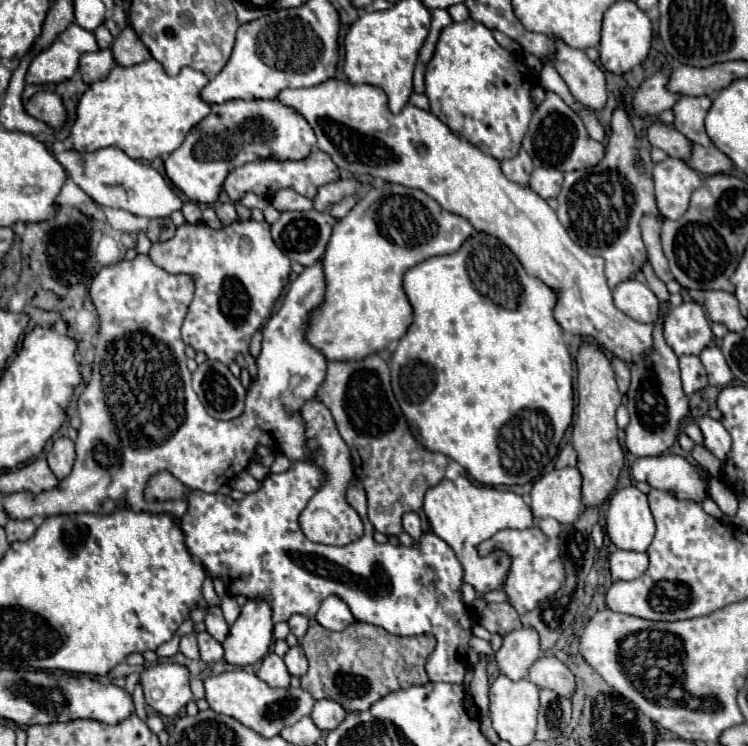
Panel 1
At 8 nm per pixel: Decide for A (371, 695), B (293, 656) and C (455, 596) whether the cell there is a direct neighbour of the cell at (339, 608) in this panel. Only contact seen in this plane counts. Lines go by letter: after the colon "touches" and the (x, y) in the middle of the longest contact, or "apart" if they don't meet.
A: touches (332, 629)
B: apart
C: touches (339, 599)

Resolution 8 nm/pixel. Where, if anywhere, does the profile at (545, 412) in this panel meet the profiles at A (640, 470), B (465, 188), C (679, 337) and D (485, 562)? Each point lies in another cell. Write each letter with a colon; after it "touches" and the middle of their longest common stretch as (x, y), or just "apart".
A: apart
B: touches (528, 275)
C: apart
D: touches (495, 486)

